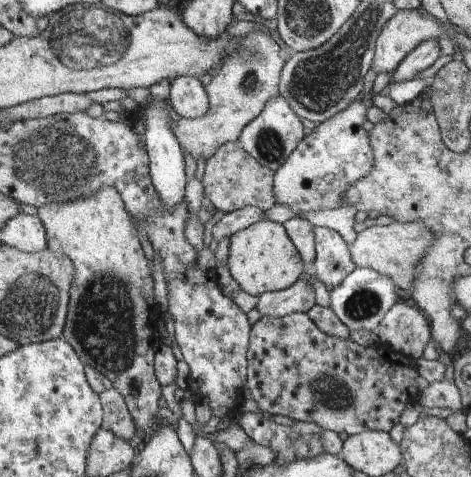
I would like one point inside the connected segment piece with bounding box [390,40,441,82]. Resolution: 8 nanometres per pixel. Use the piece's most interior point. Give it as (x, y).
(427, 53)

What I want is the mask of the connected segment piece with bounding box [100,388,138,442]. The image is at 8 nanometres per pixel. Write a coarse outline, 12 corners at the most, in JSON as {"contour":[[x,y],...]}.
{"contour":[[115,388],[100,396],[103,427],[130,442],[138,431]]}

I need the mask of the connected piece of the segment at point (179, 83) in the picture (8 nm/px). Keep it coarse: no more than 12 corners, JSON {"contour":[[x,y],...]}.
{"contour":[[199,77],[173,79],[167,101],[184,118],[209,112]]}

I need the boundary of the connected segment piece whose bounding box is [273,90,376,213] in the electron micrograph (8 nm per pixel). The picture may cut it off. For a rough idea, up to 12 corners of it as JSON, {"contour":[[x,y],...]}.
{"contour":[[374,90],[316,124],[275,170],[278,204],[340,208],[373,172]]}

